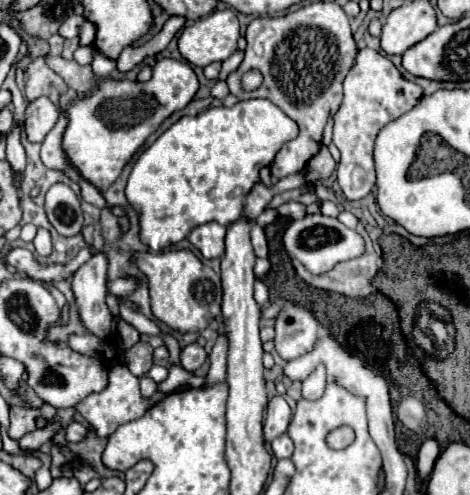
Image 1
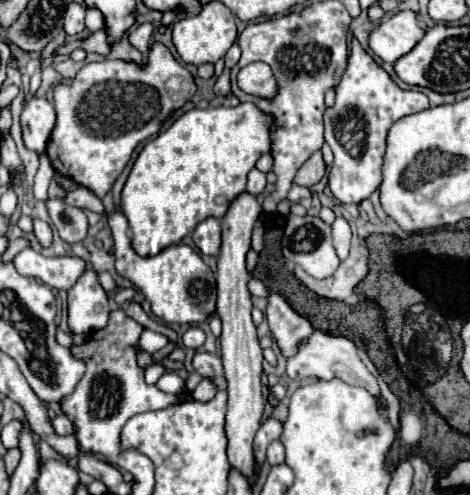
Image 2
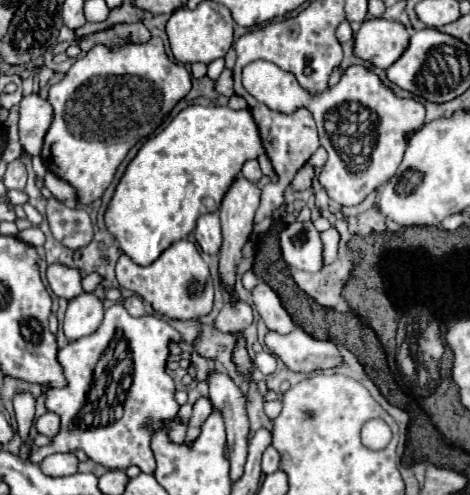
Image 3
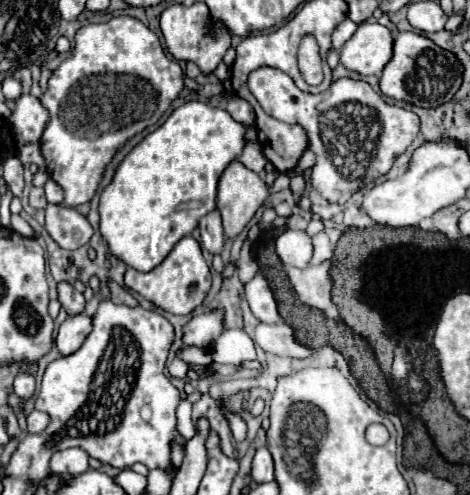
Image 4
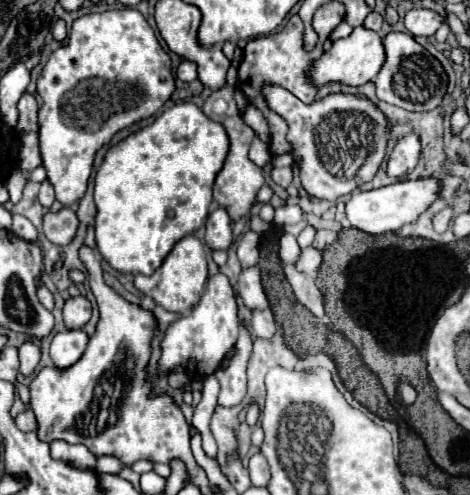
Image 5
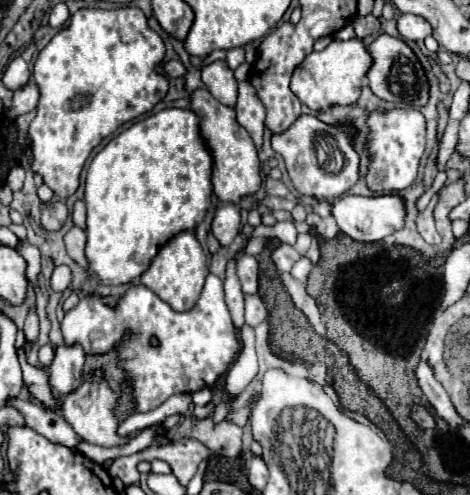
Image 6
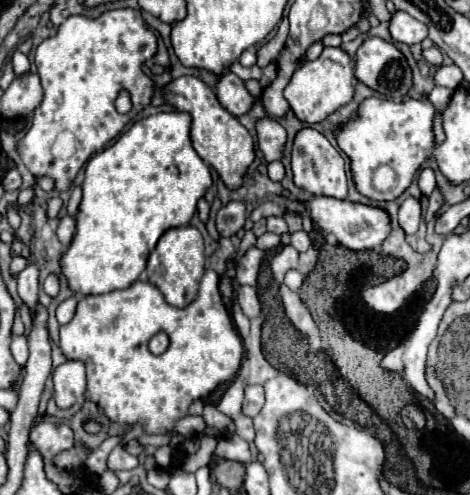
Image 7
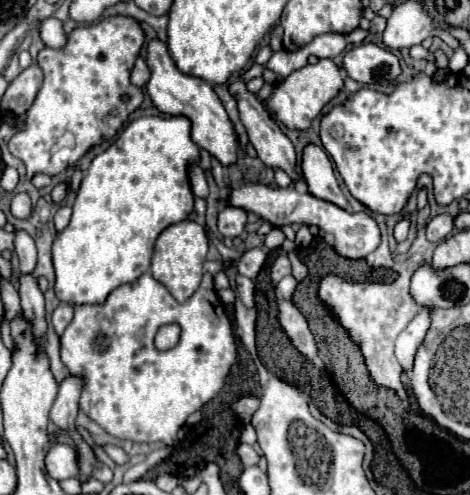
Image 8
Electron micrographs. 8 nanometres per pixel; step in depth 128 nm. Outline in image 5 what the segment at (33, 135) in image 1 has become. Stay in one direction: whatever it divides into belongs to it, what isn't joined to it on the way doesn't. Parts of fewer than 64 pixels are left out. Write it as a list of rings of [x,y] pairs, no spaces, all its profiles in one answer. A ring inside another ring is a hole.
[[[24,92],[20,102],[18,102],[18,110],[20,110],[18,128],[36,132],[38,130],[38,104],[36,104],[36,98],[32,94]]]

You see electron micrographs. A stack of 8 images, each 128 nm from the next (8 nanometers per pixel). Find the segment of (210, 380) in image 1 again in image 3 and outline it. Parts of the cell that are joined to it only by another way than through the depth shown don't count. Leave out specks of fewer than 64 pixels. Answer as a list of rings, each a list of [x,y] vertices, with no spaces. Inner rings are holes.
[[[200,398],[194,404],[194,412],[192,412],[192,418],[188,424],[188,432],[186,432],[186,444],[192,444],[196,440],[196,436],[200,436],[200,428],[204,424],[204,420],[210,416],[210,412],[212,412],[212,404],[208,398]]]

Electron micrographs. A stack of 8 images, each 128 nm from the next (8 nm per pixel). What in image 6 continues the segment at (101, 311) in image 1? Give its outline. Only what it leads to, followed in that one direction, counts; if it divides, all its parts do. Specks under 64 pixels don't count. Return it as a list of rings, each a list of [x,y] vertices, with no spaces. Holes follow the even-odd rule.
[[[62,346],[56,350],[56,356],[48,368],[50,386],[58,394],[70,394],[82,384],[82,368],[86,362],[84,350],[76,346]]]

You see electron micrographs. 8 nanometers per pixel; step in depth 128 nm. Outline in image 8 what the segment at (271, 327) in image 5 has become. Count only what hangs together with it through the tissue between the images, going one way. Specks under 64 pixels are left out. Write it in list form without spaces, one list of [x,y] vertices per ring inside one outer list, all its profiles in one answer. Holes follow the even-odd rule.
[[[236,274],[236,292],[238,292],[240,300],[244,302],[244,306],[248,306],[248,308],[254,306],[254,282],[250,278]]]

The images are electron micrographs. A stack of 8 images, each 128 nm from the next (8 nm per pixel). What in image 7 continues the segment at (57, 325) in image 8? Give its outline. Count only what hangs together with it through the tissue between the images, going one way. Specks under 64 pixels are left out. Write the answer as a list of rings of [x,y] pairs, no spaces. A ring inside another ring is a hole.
[[[66,298],[58,308],[56,308],[56,320],[58,320],[58,324],[60,326],[64,326],[64,324],[68,324],[70,320],[72,320],[72,316],[74,316],[74,312],[76,312],[76,304],[78,304],[78,298]]]

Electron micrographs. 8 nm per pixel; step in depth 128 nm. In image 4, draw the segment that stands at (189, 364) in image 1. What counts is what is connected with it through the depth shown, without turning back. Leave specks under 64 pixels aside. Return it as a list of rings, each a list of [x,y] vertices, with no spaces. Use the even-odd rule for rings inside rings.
[[[240,414],[230,416],[230,428],[232,428],[232,434],[238,442],[246,438],[246,422],[240,418]]]

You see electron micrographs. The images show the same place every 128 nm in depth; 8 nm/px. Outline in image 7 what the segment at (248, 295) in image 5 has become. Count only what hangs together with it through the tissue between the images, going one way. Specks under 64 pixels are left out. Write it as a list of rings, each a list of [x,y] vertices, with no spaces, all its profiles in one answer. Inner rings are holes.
[[[250,248],[238,262],[236,268],[236,280],[238,284],[248,284],[248,286],[256,286],[256,276],[258,276],[258,268],[262,262],[264,252],[258,248]]]

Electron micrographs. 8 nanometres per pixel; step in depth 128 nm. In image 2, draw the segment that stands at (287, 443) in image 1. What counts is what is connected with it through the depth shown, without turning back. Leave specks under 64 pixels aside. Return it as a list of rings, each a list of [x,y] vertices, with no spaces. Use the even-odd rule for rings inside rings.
[[[276,440],[268,446],[268,452],[266,452],[266,460],[270,466],[276,466],[276,464],[284,464],[284,446]]]

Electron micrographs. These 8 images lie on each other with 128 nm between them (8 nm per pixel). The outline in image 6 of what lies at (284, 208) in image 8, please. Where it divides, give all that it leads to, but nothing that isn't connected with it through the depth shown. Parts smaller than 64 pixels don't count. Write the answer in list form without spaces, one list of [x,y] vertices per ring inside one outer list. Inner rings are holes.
[[[340,196],[332,202],[332,216],[340,228],[340,232],[344,232],[346,236],[350,236],[354,242],[380,242],[386,236],[390,236],[392,232],[400,230],[404,226],[404,202],[400,196]]]

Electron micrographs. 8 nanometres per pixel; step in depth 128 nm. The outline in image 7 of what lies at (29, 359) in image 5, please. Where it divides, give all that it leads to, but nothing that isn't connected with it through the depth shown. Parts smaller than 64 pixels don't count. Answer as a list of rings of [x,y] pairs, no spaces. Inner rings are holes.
[[[28,262],[28,266],[18,274],[18,296],[30,310],[34,310],[38,300],[38,268],[34,262]]]

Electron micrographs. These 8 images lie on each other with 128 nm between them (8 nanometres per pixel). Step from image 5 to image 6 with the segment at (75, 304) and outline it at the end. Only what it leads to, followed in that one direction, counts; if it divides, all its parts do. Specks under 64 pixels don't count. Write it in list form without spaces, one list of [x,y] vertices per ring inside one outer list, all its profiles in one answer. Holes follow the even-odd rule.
[[[214,274],[206,276],[204,290],[196,302],[196,306],[188,312],[176,312],[166,302],[162,302],[150,288],[146,288],[140,282],[134,282],[128,286],[126,294],[120,296],[116,306],[104,304],[100,296],[84,296],[70,312],[66,312],[62,320],[62,334],[66,346],[80,344],[86,354],[118,354],[118,366],[128,374],[128,380],[122,382],[122,390],[128,388],[130,382],[134,382],[134,412],[148,412],[164,404],[172,394],[192,394],[200,388],[210,388],[236,360],[240,352],[240,342],[236,338],[236,328],[232,324],[230,312],[224,302],[224,288],[222,280]],[[150,336],[158,336],[160,346],[150,346]]]

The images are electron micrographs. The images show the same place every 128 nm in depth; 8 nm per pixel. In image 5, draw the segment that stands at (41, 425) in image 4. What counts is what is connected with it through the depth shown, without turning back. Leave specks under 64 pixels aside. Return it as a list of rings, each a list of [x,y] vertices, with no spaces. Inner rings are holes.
[[[24,410],[20,412],[16,418],[14,418],[16,426],[22,430],[22,432],[32,432],[38,428],[38,422],[36,422],[36,416],[32,410]]]

